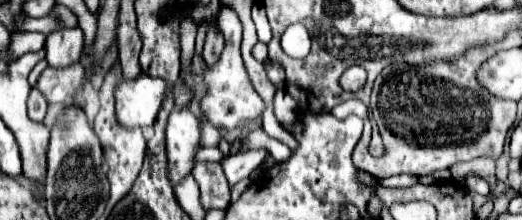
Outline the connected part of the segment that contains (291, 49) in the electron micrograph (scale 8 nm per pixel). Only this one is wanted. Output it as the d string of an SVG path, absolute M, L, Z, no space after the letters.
M291 24L281 36L281 48L293 58L305 58L311 48L311 36L303 24Z

